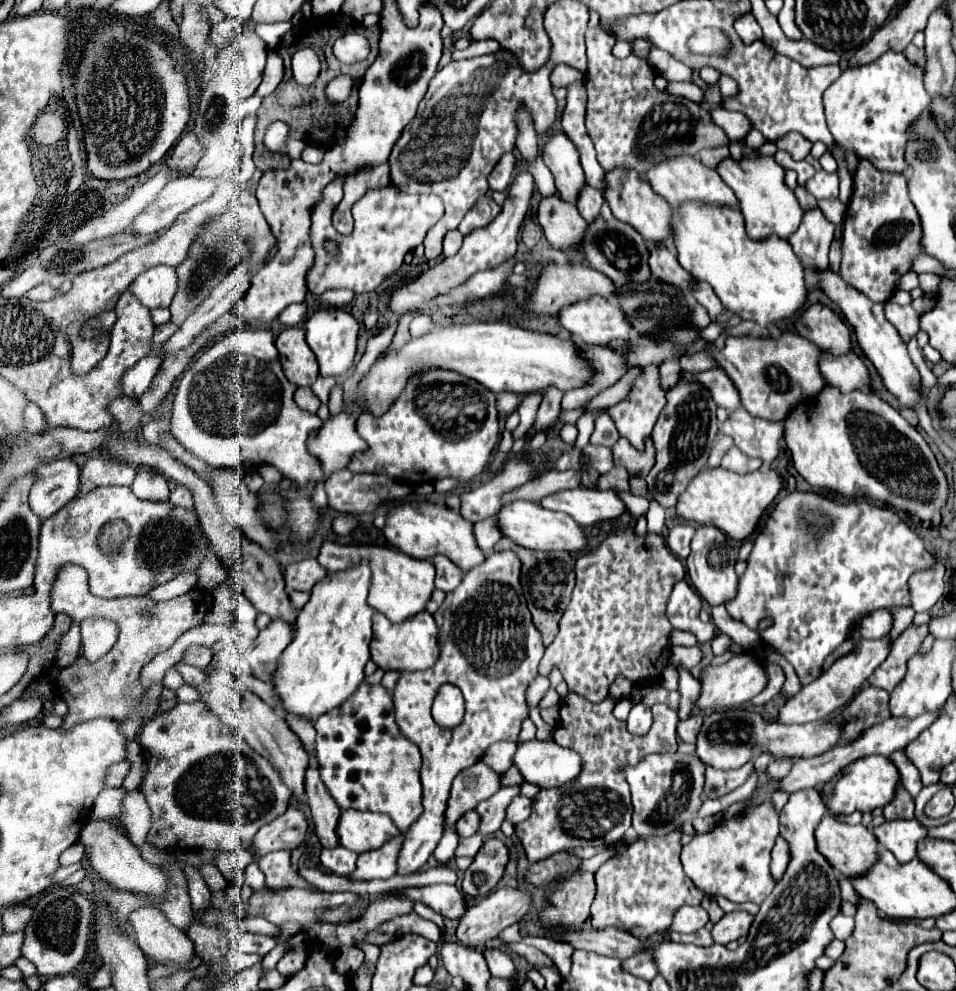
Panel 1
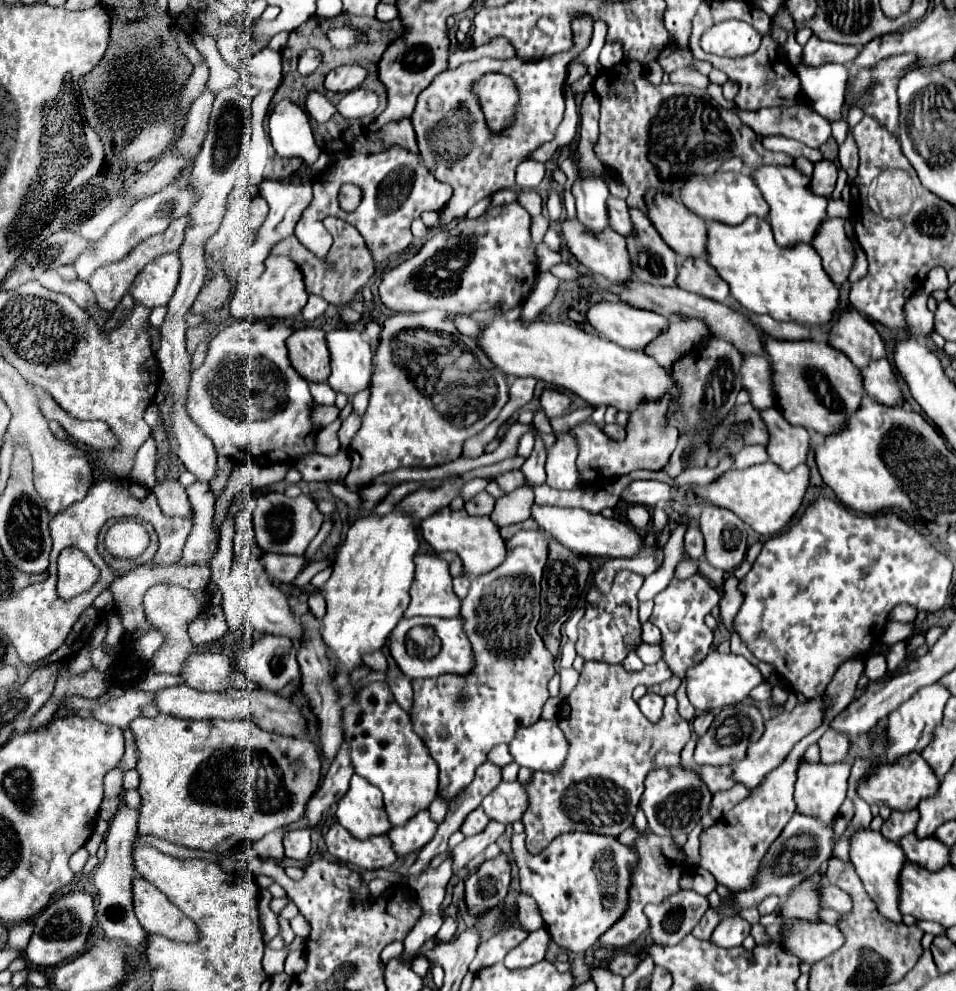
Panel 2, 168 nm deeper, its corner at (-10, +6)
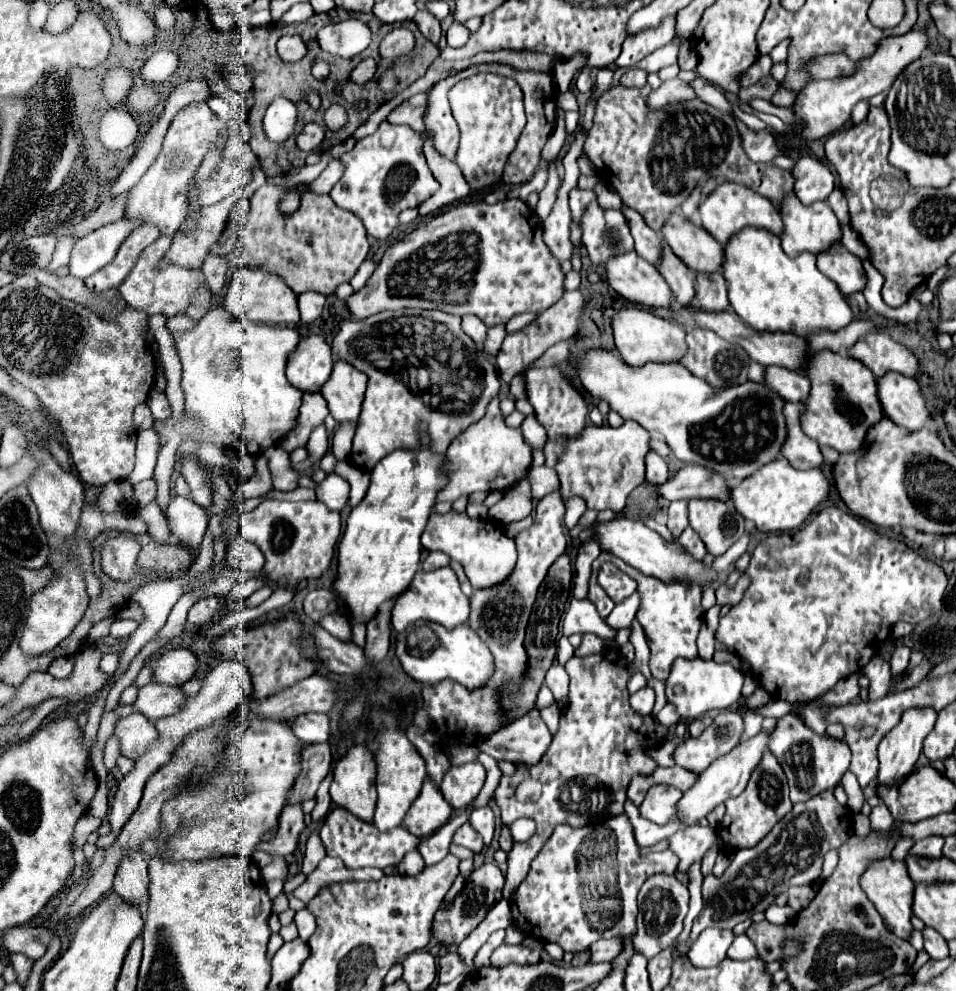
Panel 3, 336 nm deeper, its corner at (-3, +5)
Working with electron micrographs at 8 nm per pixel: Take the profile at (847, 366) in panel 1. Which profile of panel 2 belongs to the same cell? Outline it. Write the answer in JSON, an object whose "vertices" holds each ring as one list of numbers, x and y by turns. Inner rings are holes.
{"vertices":[[871,360,869,366,861,368,861,378,863,378,863,388,865,394,871,396,873,400,879,400,881,404,897,404,903,402,901,390,897,386,895,370,889,360]]}

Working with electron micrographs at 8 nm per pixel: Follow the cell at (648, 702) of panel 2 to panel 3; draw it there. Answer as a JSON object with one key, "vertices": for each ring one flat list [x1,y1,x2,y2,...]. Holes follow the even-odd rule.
{"vertices":[[642,687,634,695,630,695,630,705,640,715,652,713,652,707,654,707,654,689,652,687]]}

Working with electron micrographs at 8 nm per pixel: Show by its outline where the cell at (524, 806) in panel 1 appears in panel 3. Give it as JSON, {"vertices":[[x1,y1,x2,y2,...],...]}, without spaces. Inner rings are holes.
{"vertices":[[478,807,470,813,468,823,484,837,484,845,490,845,494,835,494,813,490,807]]}

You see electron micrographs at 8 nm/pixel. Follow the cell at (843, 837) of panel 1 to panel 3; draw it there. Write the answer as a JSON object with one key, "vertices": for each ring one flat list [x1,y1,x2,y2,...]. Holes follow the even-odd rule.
{"vertices":[[890,857,888,859,882,859,882,861,876,861,876,865,870,865,862,877,862,885,864,885,864,891,868,893,868,897,872,897,872,903,876,905,878,913,882,915,886,927,900,939,908,941,910,935,912,935,912,923,910,923,910,917,912,917,912,901,914,901,914,881,910,879,908,875,908,867,904,861,892,861]]}

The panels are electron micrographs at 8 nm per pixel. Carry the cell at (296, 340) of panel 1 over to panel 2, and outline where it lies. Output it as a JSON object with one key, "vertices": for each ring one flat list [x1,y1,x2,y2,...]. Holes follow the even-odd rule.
{"vertices":[[303,328,295,330,289,340,289,360,293,368,305,376,307,382,325,382,331,374,327,346,323,340,323,330]]}

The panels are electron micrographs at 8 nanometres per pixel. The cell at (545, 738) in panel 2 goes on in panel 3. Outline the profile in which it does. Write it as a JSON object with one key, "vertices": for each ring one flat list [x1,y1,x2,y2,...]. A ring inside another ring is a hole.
{"vertices":[[532,709,524,717,486,735,478,743,478,749,494,757,496,761,506,759,510,763,536,765,536,761,540,761,550,743,552,733,542,721,538,709]]}

